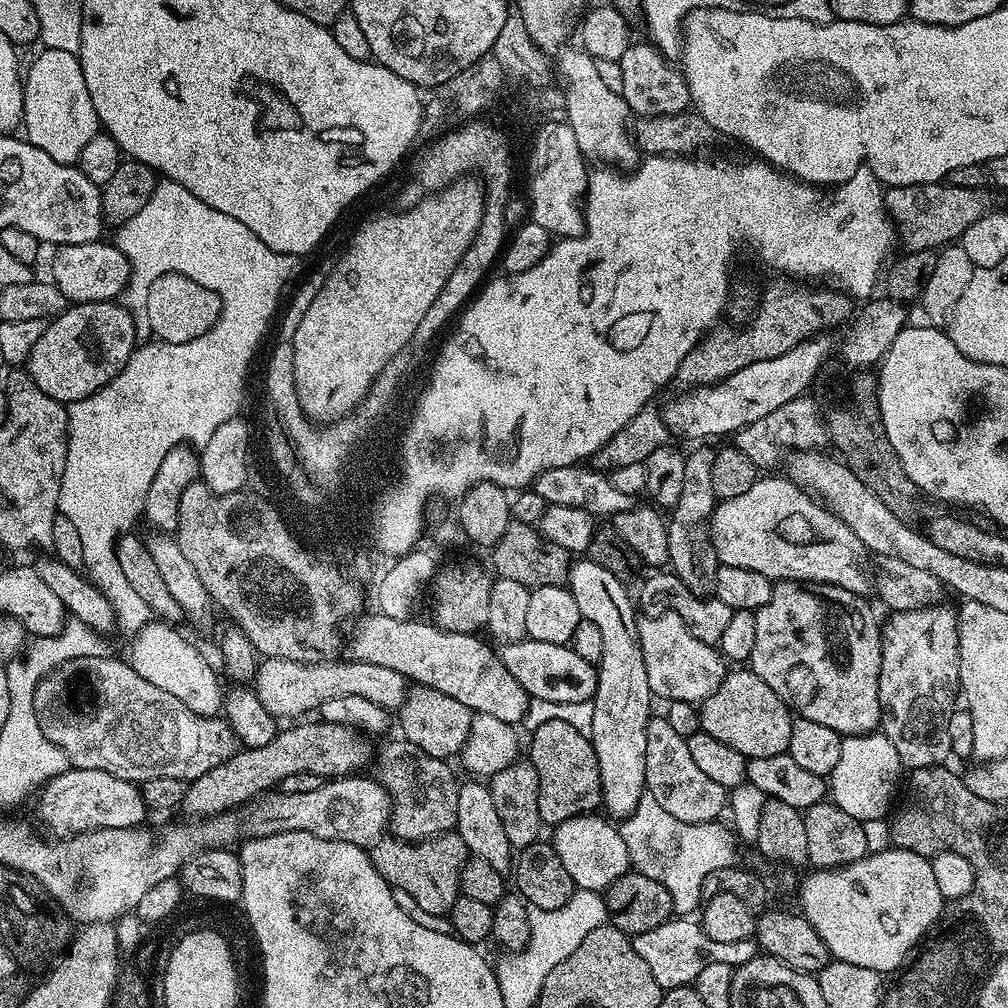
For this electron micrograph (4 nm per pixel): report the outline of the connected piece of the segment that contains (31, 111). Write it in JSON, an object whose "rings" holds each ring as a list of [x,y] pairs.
{"rings":[[[44,50],[41,53],[41,56],[29,68],[27,65],[26,75],[22,80],[24,85],[22,132],[28,143],[38,146],[38,150],[46,150],[46,154],[50,154],[54,162],[76,164],[86,144],[98,133],[94,102],[90,102],[90,90],[86,90],[86,78],[82,74],[82,66],[77,53],[51,50]]]}

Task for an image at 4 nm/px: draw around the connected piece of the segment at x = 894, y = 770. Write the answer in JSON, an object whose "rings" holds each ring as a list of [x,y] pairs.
{"rings":[[[882,732],[843,739],[841,757],[828,780],[831,801],[863,824],[882,817],[888,810],[904,771],[900,755]]]}

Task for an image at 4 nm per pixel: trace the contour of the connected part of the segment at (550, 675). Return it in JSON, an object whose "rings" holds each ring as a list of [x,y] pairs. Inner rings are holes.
{"rings":[[[525,638],[505,643],[499,649],[498,655],[506,670],[514,678],[518,678],[518,682],[527,690],[532,700],[573,704],[583,700],[591,701],[596,694],[597,669],[593,663],[579,657],[568,644],[538,642]]]}

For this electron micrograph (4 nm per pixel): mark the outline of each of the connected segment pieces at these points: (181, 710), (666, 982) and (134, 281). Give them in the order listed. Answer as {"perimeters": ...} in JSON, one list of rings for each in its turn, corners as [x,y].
{"perimeters":[[[[104,655],[83,656],[58,666],[40,683],[33,695],[41,730],[50,743],[57,744],[65,752],[71,767],[106,770],[106,774],[133,782],[143,782],[156,776],[191,782],[217,764],[220,748],[234,740],[223,719],[196,716],[186,705],[178,702],[174,694],[166,694],[166,690],[139,676],[131,663],[124,661],[123,664]]],[[[692,918],[667,920],[662,926],[654,926],[654,930],[646,930],[646,934],[631,937],[631,941],[646,966],[650,966],[650,974],[654,974],[654,982],[658,982],[661,990],[691,985],[698,974],[702,974],[702,969],[710,966],[710,962],[726,962],[736,966],[741,963],[742,957],[751,957],[754,952],[752,940],[714,942],[714,938],[707,936],[699,923]]],[[[167,178],[157,183],[150,202],[146,202],[146,206],[142,206],[134,218],[119,225],[115,232],[115,246],[122,250],[122,254],[126,254],[132,267],[127,295],[143,297],[159,276],[180,272],[186,278],[214,290],[220,299],[218,322],[209,332],[202,334],[202,338],[194,338],[185,344],[141,343],[124,369],[110,383],[94,394],[67,405],[68,449],[66,470],[62,470],[58,512],[74,522],[78,529],[82,538],[83,571],[88,580],[109,600],[115,623],[131,634],[136,634],[149,623],[150,613],[146,602],[134,594],[134,586],[126,582],[122,566],[118,566],[114,538],[131,529],[128,527],[142,516],[154,476],[172,450],[184,445],[207,444],[218,426],[240,412],[240,403],[244,400],[244,379],[248,376],[252,355],[260,339],[268,332],[268,323],[280,304],[280,295],[288,279],[296,272],[298,260],[295,256],[270,250],[270,246],[266,246],[266,242],[262,242],[254,230],[242,226],[238,218],[230,218],[230,214],[222,214],[222,210],[206,206],[206,202],[194,198],[190,190]]]]}

